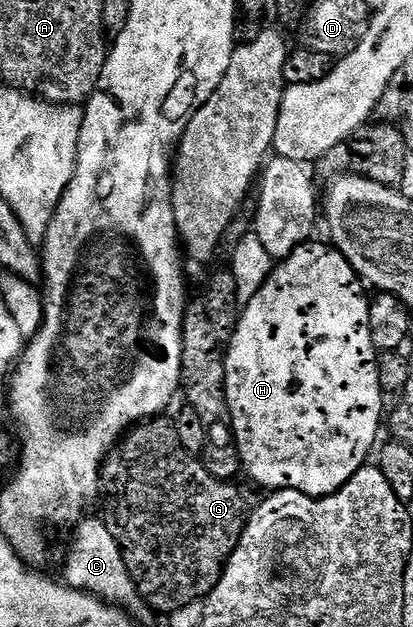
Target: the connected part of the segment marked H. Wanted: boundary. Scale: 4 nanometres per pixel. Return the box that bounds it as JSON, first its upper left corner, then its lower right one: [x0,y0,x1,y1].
[224,241,386,499]

